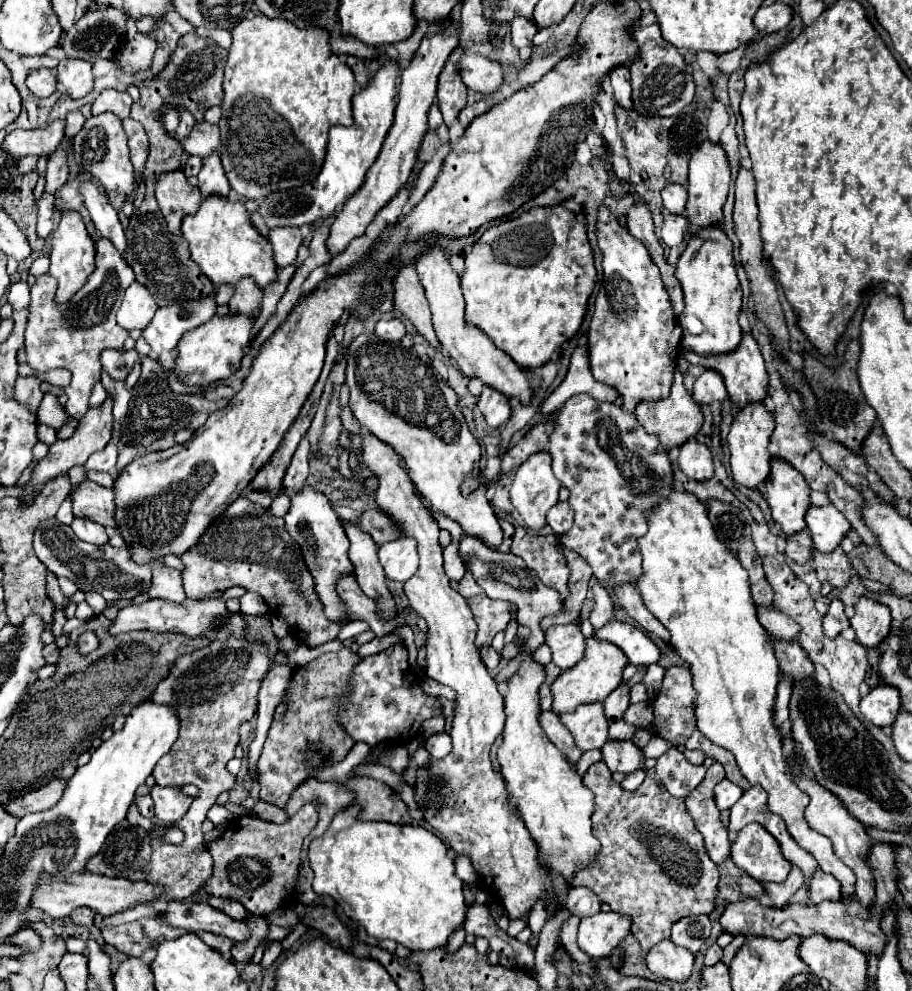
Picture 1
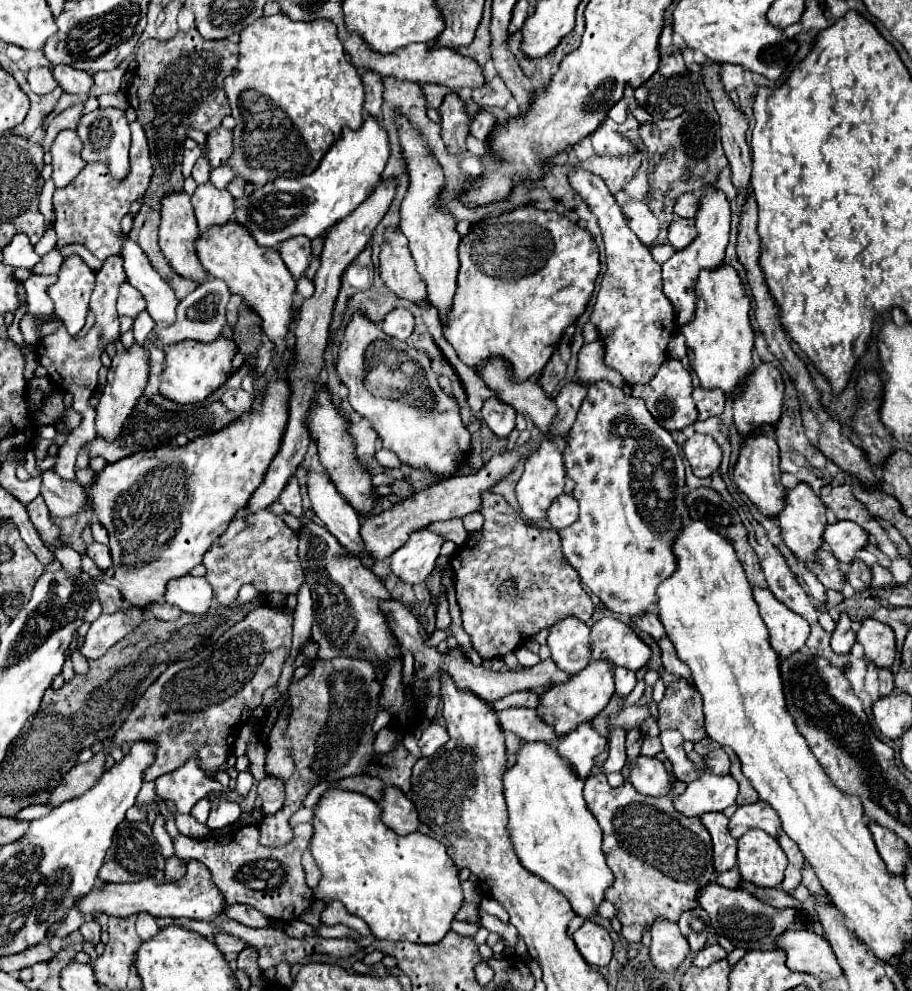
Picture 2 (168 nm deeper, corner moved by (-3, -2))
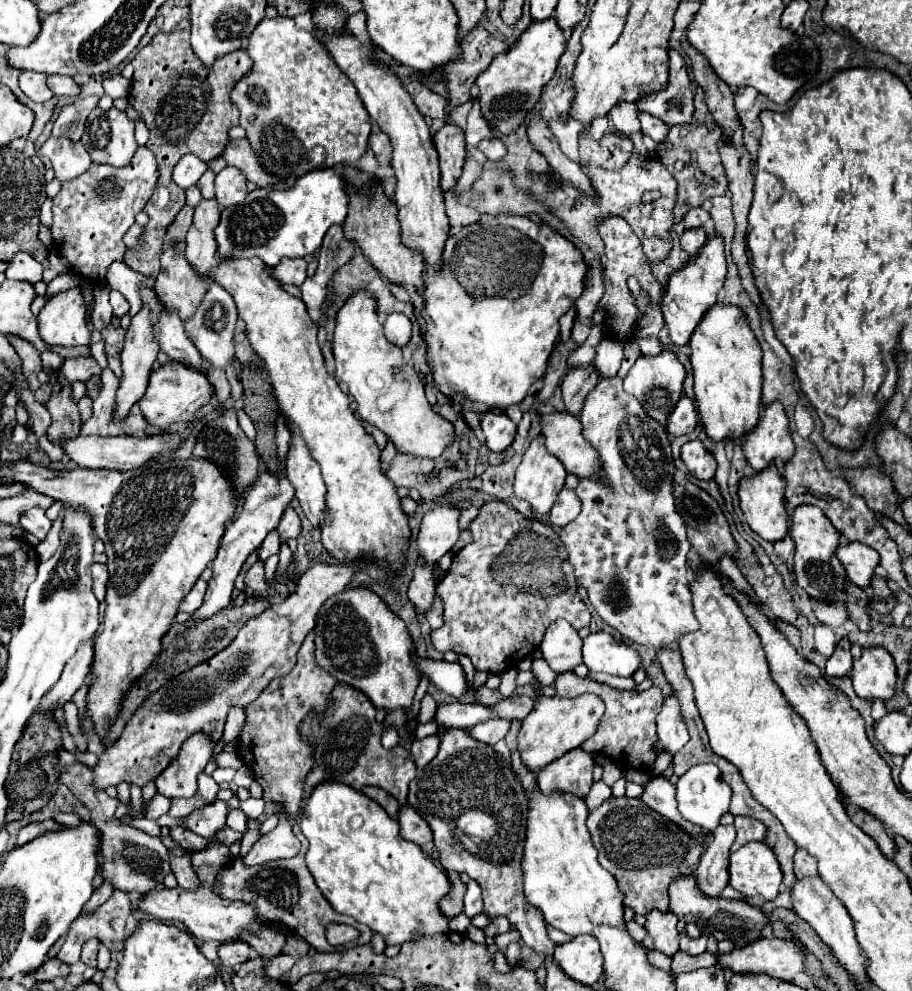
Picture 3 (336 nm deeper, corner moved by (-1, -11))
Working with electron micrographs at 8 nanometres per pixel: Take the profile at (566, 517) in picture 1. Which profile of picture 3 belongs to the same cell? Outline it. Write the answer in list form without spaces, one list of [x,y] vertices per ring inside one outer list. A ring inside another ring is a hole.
[[[563,488],[557,496],[557,502],[553,504],[551,512],[549,512],[549,524],[559,530],[565,528],[571,520],[575,520],[581,512],[581,502],[577,498],[577,494],[573,490]]]

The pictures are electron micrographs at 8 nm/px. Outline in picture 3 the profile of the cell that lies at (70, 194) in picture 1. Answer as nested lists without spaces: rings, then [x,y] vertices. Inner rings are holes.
[[[139,146],[127,166],[113,168],[107,164],[91,164],[85,174],[63,184],[61,192],[53,198],[51,234],[59,252],[69,260],[75,272],[97,282],[105,278],[111,262],[123,260],[127,246],[121,238],[151,198],[157,176],[159,170],[153,152],[147,146]]]

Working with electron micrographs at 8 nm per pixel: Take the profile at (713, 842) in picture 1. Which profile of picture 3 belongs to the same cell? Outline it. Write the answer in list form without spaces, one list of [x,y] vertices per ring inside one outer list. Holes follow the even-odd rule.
[[[721,824],[711,832],[709,846],[695,874],[699,888],[707,896],[719,896],[721,890],[729,884],[729,854],[733,842],[735,842],[733,824],[729,826]]]

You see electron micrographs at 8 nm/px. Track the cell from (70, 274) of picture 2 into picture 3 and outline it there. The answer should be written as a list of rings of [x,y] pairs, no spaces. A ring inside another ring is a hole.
[[[71,290],[49,296],[39,314],[39,334],[49,346],[81,346],[89,344],[89,328],[85,324],[85,300],[81,290]]]

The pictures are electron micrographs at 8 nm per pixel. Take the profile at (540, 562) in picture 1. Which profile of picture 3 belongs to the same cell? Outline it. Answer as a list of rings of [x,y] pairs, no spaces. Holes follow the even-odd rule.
[[[491,500],[479,508],[469,530],[473,542],[453,556],[449,572],[437,586],[437,594],[445,604],[445,624],[431,632],[435,650],[465,654],[477,670],[501,674],[517,666],[521,650],[522,656],[524,651],[525,656],[531,656],[539,648],[547,626],[555,620],[567,620],[575,630],[589,626],[589,608],[577,594],[573,568],[551,526],[521,516],[505,502]],[[499,556],[501,568],[495,570]],[[533,576],[539,576],[539,580]],[[511,582],[545,582],[545,594],[517,588]]]

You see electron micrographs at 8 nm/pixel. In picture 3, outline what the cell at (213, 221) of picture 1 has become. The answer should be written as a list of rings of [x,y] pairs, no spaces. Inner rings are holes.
[[[257,258],[221,260],[213,268],[213,280],[233,296],[239,318],[247,324],[247,338],[255,354],[263,360],[273,384],[271,388],[261,366],[243,364],[239,380],[245,390],[245,412],[255,424],[255,446],[263,466],[277,470],[275,418],[281,408],[291,428],[301,434],[311,456],[321,466],[327,484],[325,498],[329,514],[321,526],[321,540],[327,552],[337,560],[355,560],[357,556],[369,554],[373,560],[387,558],[397,562],[393,568],[399,568],[409,538],[407,516],[401,510],[395,486],[381,472],[381,450],[355,416],[349,396],[327,374],[317,344],[317,324],[309,318],[305,302],[287,294],[283,284]]]

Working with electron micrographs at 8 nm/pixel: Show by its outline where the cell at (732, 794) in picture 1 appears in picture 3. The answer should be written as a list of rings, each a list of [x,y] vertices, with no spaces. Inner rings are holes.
[[[697,764],[689,768],[677,782],[677,804],[681,816],[687,822],[697,824],[709,832],[713,832],[719,826],[721,816],[729,810],[731,794],[733,790],[729,788],[729,784],[725,784],[725,780],[721,780],[721,772],[715,764]]]

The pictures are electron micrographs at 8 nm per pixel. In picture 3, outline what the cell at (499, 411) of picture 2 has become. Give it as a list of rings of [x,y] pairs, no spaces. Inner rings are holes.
[[[505,214],[481,216],[459,234],[449,236],[443,250],[443,272],[435,272],[429,266],[425,268],[425,342],[429,344],[429,364],[435,368],[435,384],[443,394],[461,402],[463,408],[475,412],[489,410],[481,414],[481,428],[491,452],[503,452],[511,446],[517,424],[497,410],[519,404],[529,388],[543,378],[549,354],[559,338],[559,318],[583,294],[587,272],[589,266],[579,248],[557,230],[547,224],[537,224],[527,216]]]

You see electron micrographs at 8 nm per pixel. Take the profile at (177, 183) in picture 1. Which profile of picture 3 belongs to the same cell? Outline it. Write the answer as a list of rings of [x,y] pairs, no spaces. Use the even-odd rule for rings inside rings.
[[[185,204],[181,208],[181,212],[177,214],[175,222],[167,228],[165,244],[161,250],[161,274],[155,282],[155,292],[161,294],[163,304],[167,308],[177,310],[181,320],[187,320],[189,316],[193,316],[193,312],[197,310],[197,304],[201,304],[201,300],[209,288],[209,282],[201,280],[201,276],[197,276],[197,272],[193,272],[193,268],[189,268],[189,262],[185,260],[185,236],[191,226],[191,218],[193,218],[193,208]]]

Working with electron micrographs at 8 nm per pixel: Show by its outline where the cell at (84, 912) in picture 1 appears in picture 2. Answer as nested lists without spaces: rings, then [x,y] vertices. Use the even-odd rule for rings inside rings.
[[[93,919],[85,921],[85,923],[81,925],[81,929],[79,929],[79,931],[83,933],[85,941],[87,941],[87,943],[91,943],[91,945],[97,945],[97,943],[101,941],[101,927],[99,927],[99,923],[97,923],[97,921],[93,921]]]

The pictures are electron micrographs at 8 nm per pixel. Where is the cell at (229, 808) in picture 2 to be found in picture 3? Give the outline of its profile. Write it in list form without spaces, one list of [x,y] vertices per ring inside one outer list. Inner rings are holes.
[[[201,774],[199,776],[199,792],[201,792],[201,798],[207,802],[207,804],[213,804],[217,800],[217,792],[219,792],[219,784],[207,776],[207,774]]]

